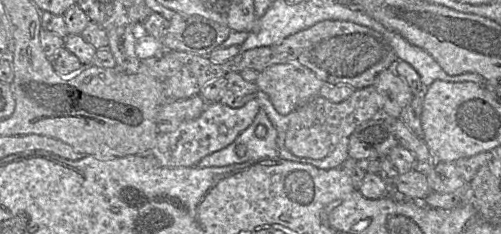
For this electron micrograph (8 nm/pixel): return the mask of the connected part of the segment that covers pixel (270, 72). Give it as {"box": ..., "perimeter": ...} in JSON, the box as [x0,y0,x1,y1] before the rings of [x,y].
{"box":[255,62,324,115],"perimeter":[[[298,62],[275,64],[258,74],[255,82],[265,92],[279,114],[287,115],[318,95],[324,82],[314,72]]]}

